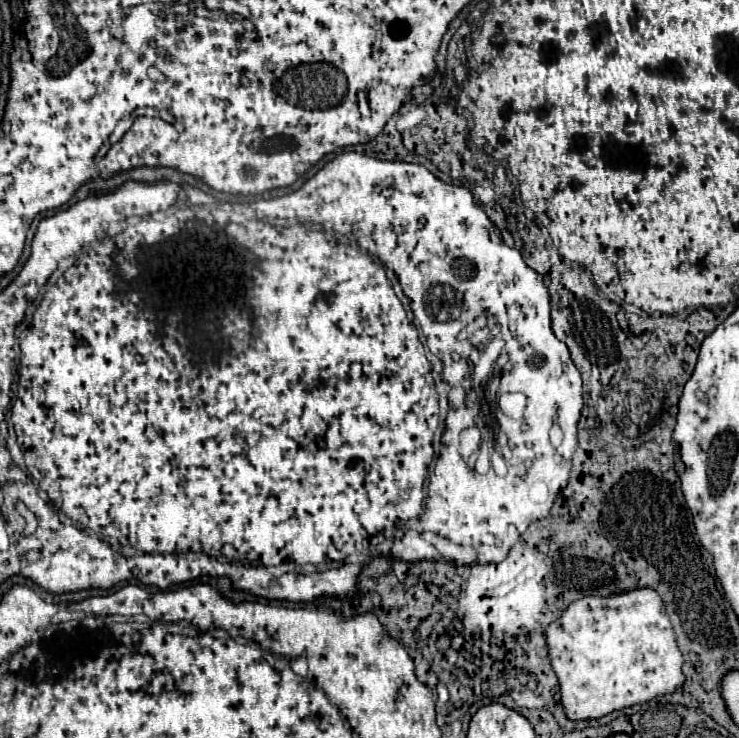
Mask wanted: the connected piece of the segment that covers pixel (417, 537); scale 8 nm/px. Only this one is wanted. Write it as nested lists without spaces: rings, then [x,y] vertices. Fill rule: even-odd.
[[[406,531],[392,545],[394,557],[404,561],[422,561],[422,559],[442,559],[442,553],[434,547],[434,543],[422,537],[422,531]]]

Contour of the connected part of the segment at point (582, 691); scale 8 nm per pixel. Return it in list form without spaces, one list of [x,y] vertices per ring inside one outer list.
[[[632,589],[630,593],[614,593],[610,597],[582,597],[570,603],[558,621],[548,625],[546,643],[552,669],[560,681],[564,715],[570,721],[600,719],[660,695],[676,693],[686,681],[682,673],[684,659],[676,645],[666,603],[654,589]]]

